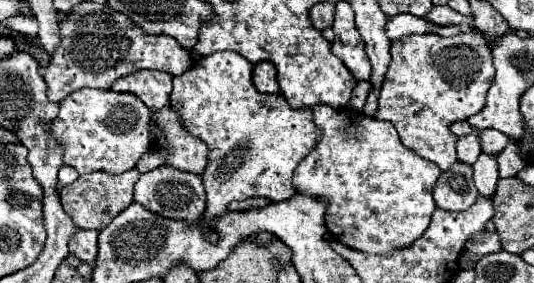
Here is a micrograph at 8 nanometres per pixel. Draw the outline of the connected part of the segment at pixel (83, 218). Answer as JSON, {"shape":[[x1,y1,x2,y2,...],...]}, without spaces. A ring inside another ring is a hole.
{"shape":[[129,169,121,175,107,175,107,173,89,173,79,175,77,181,71,185,65,185,61,189,61,205,67,211,67,215,81,227,81,229,105,229,123,209,127,209,133,203,133,185,139,177,137,169]]}

